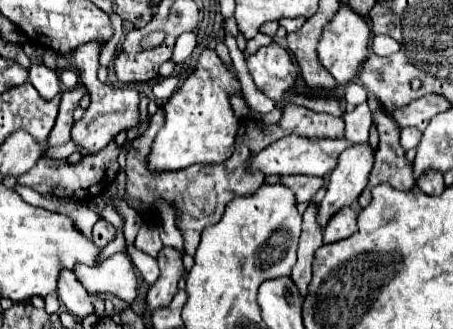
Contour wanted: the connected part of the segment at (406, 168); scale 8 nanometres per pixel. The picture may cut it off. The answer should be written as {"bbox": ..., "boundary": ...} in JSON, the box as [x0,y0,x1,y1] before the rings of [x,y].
{"bbox":[358,92,412,208],"boundary":[[[372,92],[368,94],[368,106],[372,110],[372,118],[374,124],[378,128],[380,134],[380,142],[378,142],[378,150],[376,150],[376,162],[370,174],[370,186],[366,186],[362,190],[362,194],[358,196],[358,204],[364,208],[370,202],[370,190],[374,184],[382,184],[388,182],[392,188],[396,190],[408,190],[412,188],[412,164],[406,162],[404,158],[404,150],[400,146],[400,128],[394,124],[394,120],[390,120],[382,110],[380,102],[376,100],[376,96],[372,96]]]}

